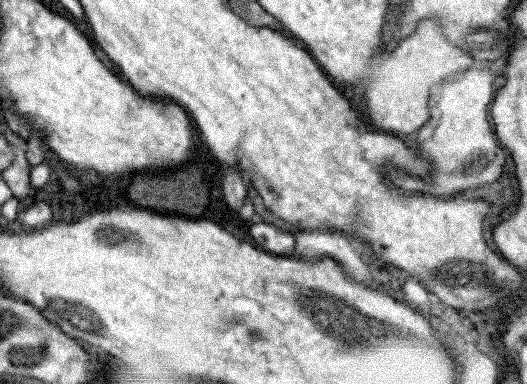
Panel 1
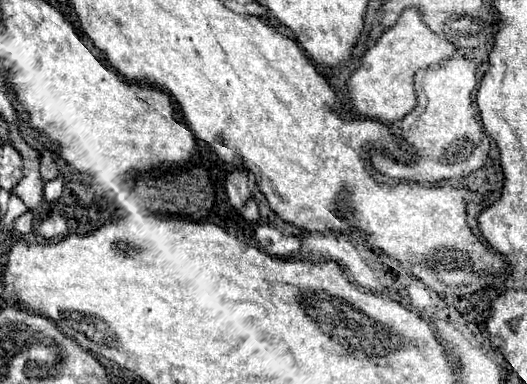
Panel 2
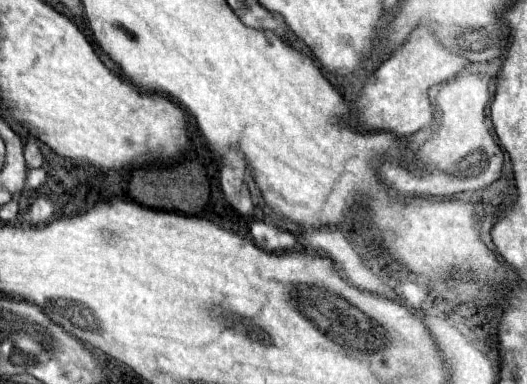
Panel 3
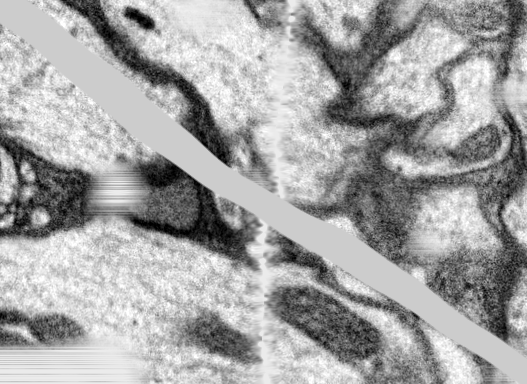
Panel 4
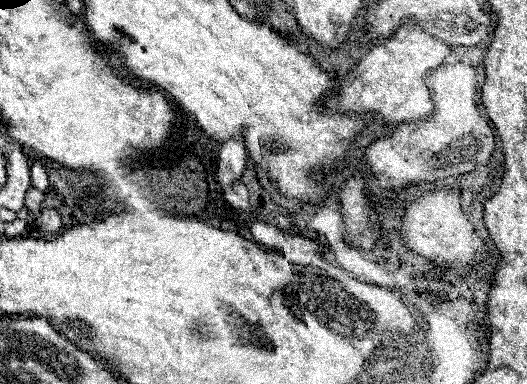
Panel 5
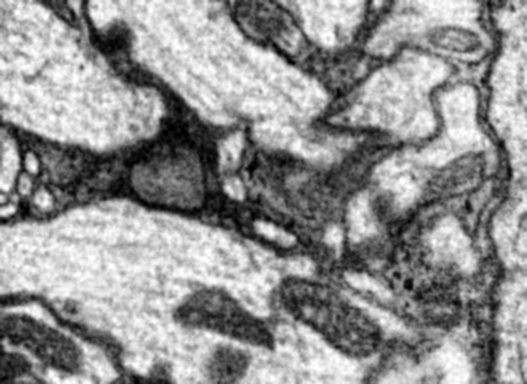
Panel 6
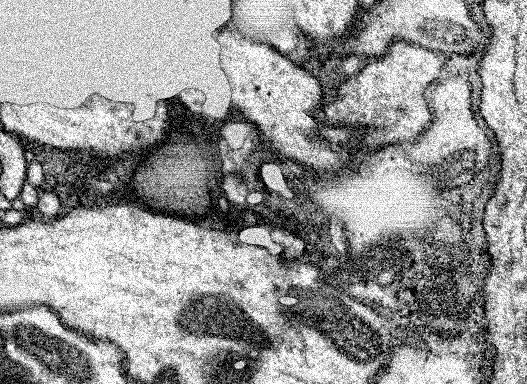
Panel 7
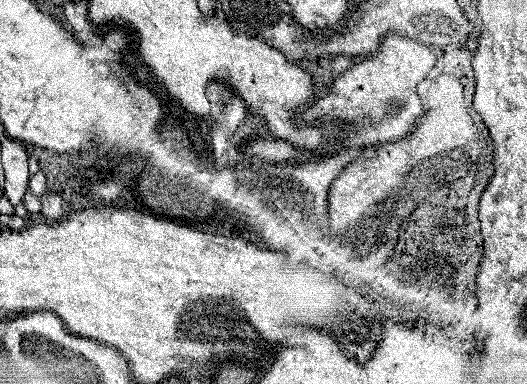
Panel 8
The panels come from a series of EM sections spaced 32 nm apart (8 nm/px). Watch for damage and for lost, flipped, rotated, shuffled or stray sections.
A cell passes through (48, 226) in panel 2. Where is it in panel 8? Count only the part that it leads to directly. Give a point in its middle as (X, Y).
(51, 203)

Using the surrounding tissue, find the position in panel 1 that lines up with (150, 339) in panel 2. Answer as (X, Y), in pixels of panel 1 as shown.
(135, 326)

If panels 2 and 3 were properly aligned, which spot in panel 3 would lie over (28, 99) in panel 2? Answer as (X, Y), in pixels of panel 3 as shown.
(12, 87)

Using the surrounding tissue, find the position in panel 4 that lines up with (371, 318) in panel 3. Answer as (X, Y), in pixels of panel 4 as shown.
(364, 321)

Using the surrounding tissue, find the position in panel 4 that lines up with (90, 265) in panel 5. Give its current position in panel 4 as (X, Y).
(78, 261)

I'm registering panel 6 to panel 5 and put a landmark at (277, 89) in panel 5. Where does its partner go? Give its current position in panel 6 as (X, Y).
(284, 106)

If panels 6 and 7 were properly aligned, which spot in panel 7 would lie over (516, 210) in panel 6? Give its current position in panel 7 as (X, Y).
(511, 203)

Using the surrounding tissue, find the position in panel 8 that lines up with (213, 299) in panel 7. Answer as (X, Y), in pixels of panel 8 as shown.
(217, 305)

